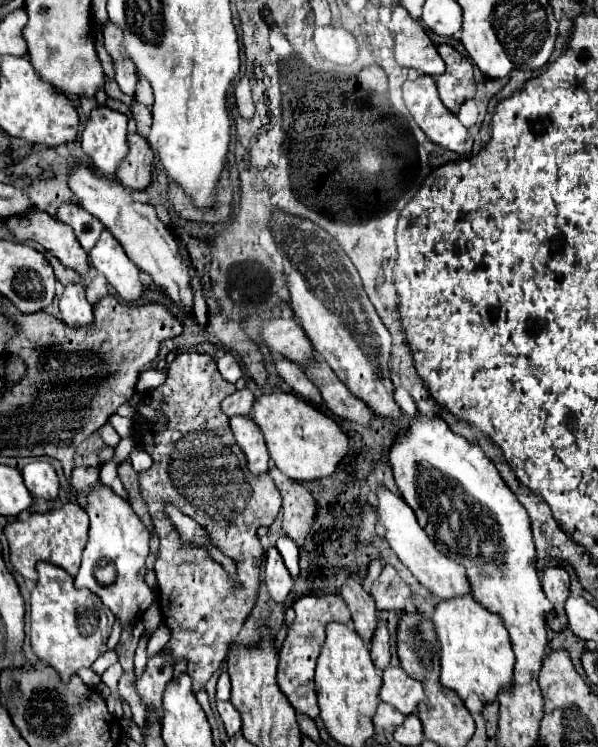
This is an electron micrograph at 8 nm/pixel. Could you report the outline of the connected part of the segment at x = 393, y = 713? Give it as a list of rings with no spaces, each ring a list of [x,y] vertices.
[[[378,702],[378,710],[376,710],[376,714],[372,716],[374,728],[386,730],[386,728],[398,726],[400,722],[404,722],[404,714],[402,714],[402,712],[398,712],[394,706],[390,706],[390,704],[386,704],[386,702]]]

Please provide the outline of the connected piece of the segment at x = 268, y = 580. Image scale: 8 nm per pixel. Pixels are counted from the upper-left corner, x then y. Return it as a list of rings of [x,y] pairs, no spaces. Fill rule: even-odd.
[[[276,548],[266,550],[266,564],[264,564],[264,584],[268,588],[268,594],[274,602],[282,604],[286,602],[286,596],[292,588],[292,578],[278,554]]]

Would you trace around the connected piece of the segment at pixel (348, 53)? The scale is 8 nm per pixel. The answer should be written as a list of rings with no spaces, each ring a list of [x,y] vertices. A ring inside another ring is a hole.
[[[334,26],[316,28],[314,44],[318,52],[334,64],[352,64],[358,56],[356,38],[344,28],[334,28]]]

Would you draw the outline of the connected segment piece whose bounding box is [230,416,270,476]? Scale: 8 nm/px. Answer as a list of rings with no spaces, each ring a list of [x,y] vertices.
[[[234,416],[230,420],[230,428],[232,428],[232,434],[234,434],[238,446],[242,448],[242,452],[246,456],[250,472],[254,476],[256,474],[266,474],[270,456],[268,456],[264,438],[262,438],[258,426],[252,422],[252,418],[248,418],[248,416]]]

